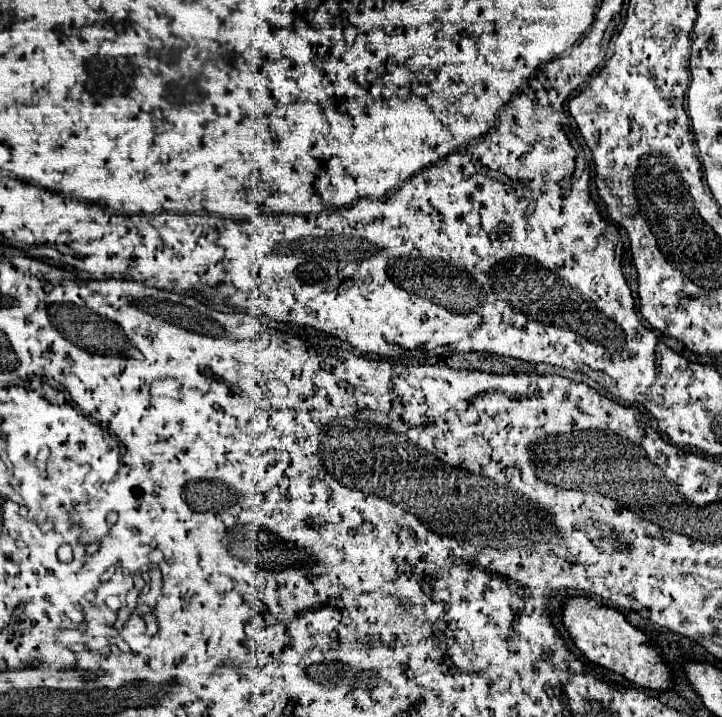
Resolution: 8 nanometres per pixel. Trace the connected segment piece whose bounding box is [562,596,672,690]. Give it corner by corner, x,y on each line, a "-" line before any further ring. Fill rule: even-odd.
574,596
566,598
562,606
562,622
570,632
570,638
576,644
576,648
590,662
600,664
616,674
622,674
626,680
642,688
668,690
672,686
672,674
668,666
660,660
660,650
654,648
638,628
628,624
618,610
608,608
592,598

